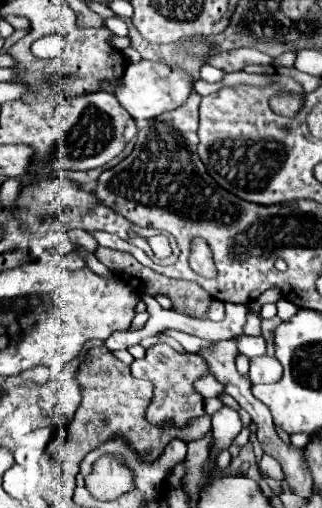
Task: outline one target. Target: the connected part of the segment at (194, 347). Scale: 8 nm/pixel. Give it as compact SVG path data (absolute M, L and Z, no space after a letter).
M169 329L169 332L165 332L165 334L173 336L173 338L183 346L183 350L189 352L189 354L197 354L197 352L201 352L203 348L209 348L209 346L211 346L209 342L205 342L205 340L201 340L201 338L195 338L195 336L183 334L183 332L175 332L175 330L172 329Z

